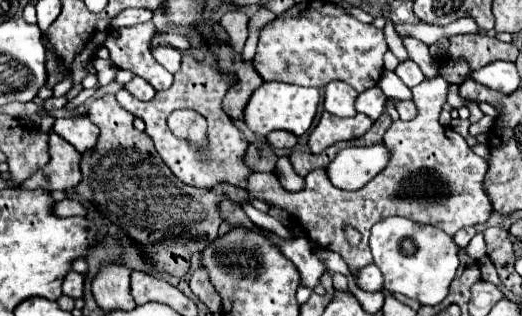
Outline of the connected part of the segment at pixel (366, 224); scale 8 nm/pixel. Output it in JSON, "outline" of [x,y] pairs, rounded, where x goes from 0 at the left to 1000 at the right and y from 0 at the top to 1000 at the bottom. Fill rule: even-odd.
{"outline":[[[847,237],[812,250],[805,269],[789,275],[789,313],[801,339],[801,370],[789,383],[751,389],[736,427],[739,459],[751,478],[747,516],[693,598],[663,604],[640,592],[625,554],[625,535],[590,547],[582,560],[582,598],[567,611],[544,598],[525,547],[479,547],[471,560],[475,623],[552,668],[602,775],[644,794],[663,826],[667,864],[674,877],[682,877],[690,851],[713,832],[713,801],[705,782],[713,712],[747,680],[766,680],[797,706],[835,712],[858,744],[874,744],[874,731],[885,718],[931,706],[943,674],[939,630],[931,604],[923,604],[935,516],[897,465],[893,440],[881,421],[839,389],[843,294],[854,294],[854,282],[858,256]],[[659,706],[678,712],[693,737],[686,782],[659,775]]]}

